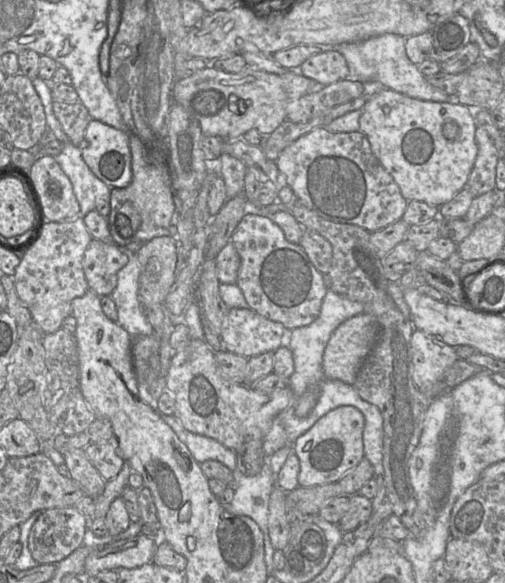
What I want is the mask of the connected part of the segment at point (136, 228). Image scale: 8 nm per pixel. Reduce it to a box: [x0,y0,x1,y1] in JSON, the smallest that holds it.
[108,133,176,246]

